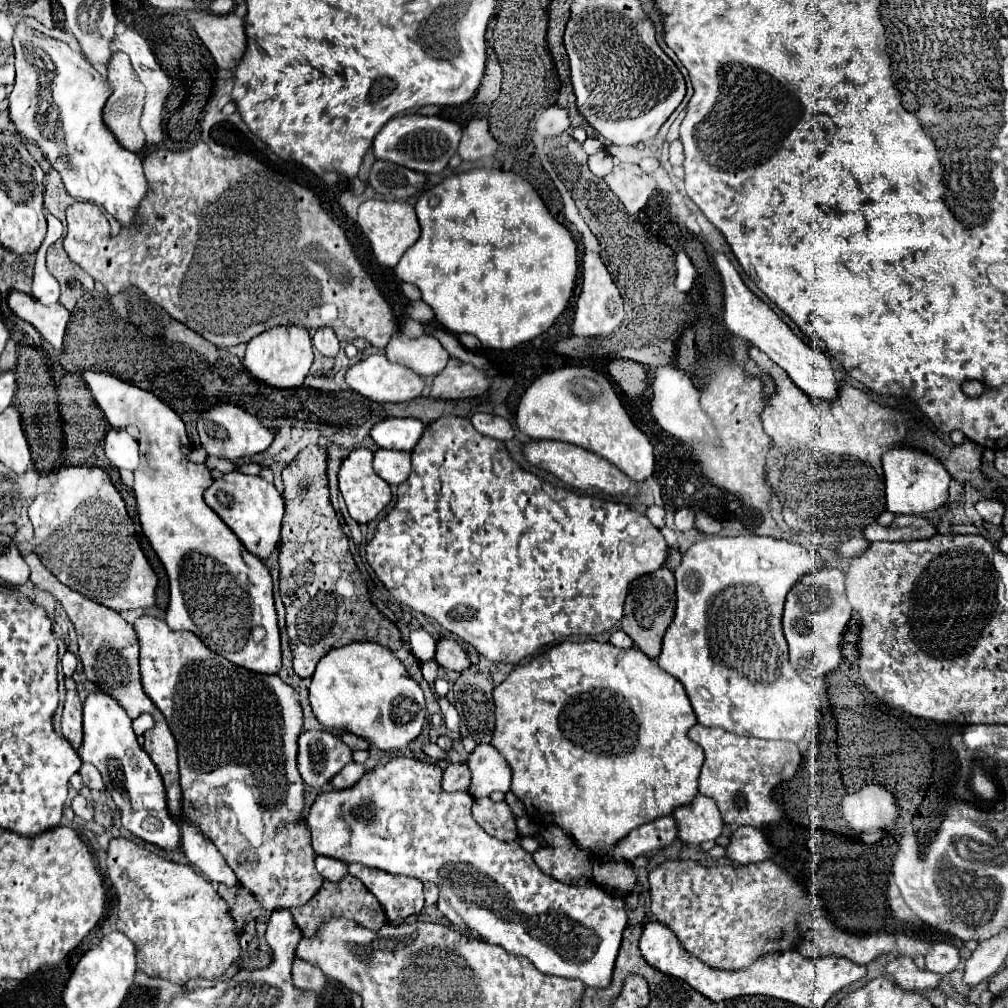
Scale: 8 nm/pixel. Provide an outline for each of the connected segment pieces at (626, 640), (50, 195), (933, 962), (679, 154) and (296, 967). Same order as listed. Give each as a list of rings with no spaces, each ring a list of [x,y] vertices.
[[[617,630],[617,632],[613,632],[613,634],[611,634],[609,644],[619,646],[619,648],[631,648],[631,646],[633,646],[633,640],[631,640],[623,630]]]
[[[51,170],[47,176],[47,186],[45,186],[45,208],[49,210],[49,214],[57,216],[61,222],[65,222],[65,210],[75,202],[71,196],[67,196],[63,184],[61,184],[61,176]]]
[[[943,942],[935,944],[935,946],[927,952],[927,956],[925,956],[927,970],[937,972],[937,974],[941,974],[941,976],[953,972],[953,970],[957,968],[959,960],[961,960],[961,958],[959,958],[959,950],[957,950],[955,946],[951,946],[951,944],[943,944]]]
[[[675,140],[675,142],[671,142],[671,148],[669,148],[669,160],[671,160],[671,164],[673,166],[679,166],[679,164],[683,164],[683,146],[681,146],[681,142],[679,140]]]
[[[293,960],[293,984],[295,988],[311,990],[319,996],[325,986],[325,976],[319,968],[309,966],[307,962],[301,962],[301,960]]]

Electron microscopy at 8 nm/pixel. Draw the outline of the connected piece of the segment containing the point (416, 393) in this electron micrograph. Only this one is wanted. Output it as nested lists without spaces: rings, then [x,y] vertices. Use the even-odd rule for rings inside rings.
[[[373,354],[357,364],[353,364],[345,376],[347,384],[363,394],[365,398],[369,400],[375,400],[375,402],[409,402],[409,400],[415,400],[421,396],[423,388],[425,388],[425,380],[423,376],[415,374],[413,370],[409,370],[407,366],[401,366],[401,364],[393,364],[389,362],[383,354]]]

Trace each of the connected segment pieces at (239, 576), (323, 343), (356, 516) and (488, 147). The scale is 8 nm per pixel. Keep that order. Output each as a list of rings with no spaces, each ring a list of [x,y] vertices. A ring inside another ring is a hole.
[[[85,370],[83,380],[113,428],[125,428],[127,424],[135,424],[141,430],[141,464],[135,470],[133,492],[139,506],[143,534],[149,538],[153,550],[163,562],[171,584],[171,600],[167,606],[165,622],[171,630],[193,632],[209,650],[231,660],[237,666],[259,674],[277,674],[281,670],[281,646],[277,614],[273,606],[271,574],[264,562],[251,554],[237,540],[237,536],[233,536],[233,532],[229,532],[229,528],[225,528],[225,524],[221,524],[221,520],[217,520],[217,516],[209,512],[205,500],[201,500],[201,492],[205,492],[213,478],[209,468],[187,460],[187,454],[191,452],[191,442],[187,438],[181,416],[155,394],[141,390],[133,384],[121,382],[115,376]]]
[[[321,328],[313,334],[313,346],[323,354],[323,356],[337,356],[339,352],[339,340],[331,328]]]
[[[357,448],[343,460],[341,470],[339,470],[339,490],[345,498],[349,516],[359,524],[367,524],[367,522],[375,520],[379,516],[379,512],[391,502],[391,488],[383,478],[379,478],[375,474],[375,470],[371,468],[371,460],[373,460],[371,450]]]
[[[475,118],[471,120],[465,130],[463,138],[459,142],[459,156],[463,160],[479,160],[483,156],[491,156],[497,150],[497,142],[493,140],[487,120],[485,118]]]

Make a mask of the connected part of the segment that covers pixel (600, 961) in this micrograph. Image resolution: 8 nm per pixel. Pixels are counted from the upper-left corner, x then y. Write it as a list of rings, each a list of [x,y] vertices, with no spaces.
[[[405,756],[377,764],[349,790],[331,790],[319,794],[307,814],[311,846],[321,856],[337,858],[345,864],[357,862],[381,868],[393,874],[431,880],[439,886],[439,910],[465,936],[485,940],[507,948],[507,952],[525,956],[545,974],[577,978],[587,988],[607,988],[611,984],[613,964],[619,952],[621,936],[627,926],[627,912],[621,898],[611,896],[597,884],[577,886],[561,884],[543,874],[533,856],[517,842],[501,842],[489,836],[471,816],[473,798],[469,792],[441,792],[441,768],[427,760]]]

